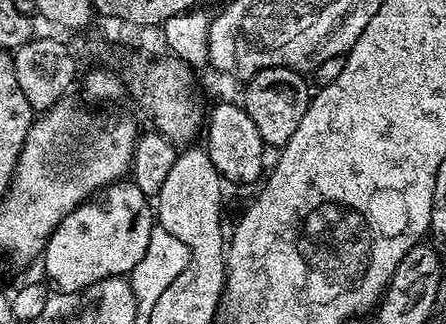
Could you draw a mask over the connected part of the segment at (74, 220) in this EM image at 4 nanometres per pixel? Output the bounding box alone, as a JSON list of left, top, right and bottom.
[43,182,154,294]

